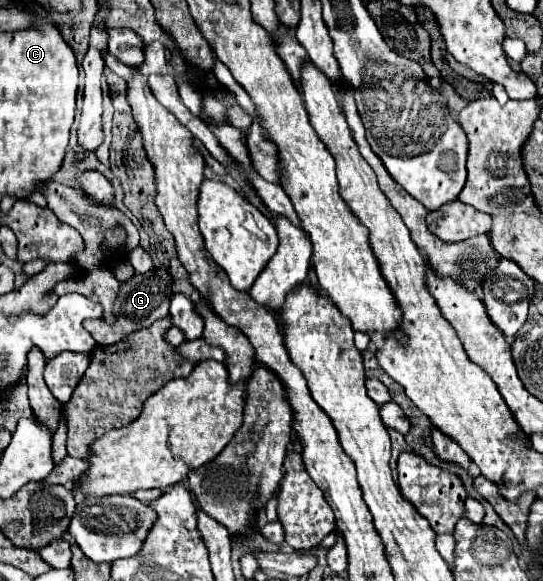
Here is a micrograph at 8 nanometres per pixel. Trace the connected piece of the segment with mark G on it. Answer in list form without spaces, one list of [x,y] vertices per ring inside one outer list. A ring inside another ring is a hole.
[[[149,270],[145,274],[133,274],[127,282],[119,286],[119,294],[113,304],[115,322],[107,324],[105,320],[85,320],[83,328],[97,340],[99,346],[109,346],[113,342],[119,342],[127,334],[151,326],[155,320],[165,318],[171,302],[171,276],[165,270]]]

